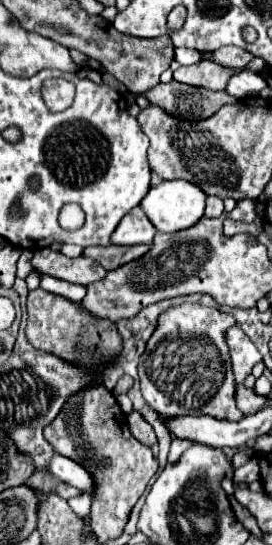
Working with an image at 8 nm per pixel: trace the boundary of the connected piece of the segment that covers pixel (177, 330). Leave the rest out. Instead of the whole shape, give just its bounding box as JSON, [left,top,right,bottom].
[139,303,243,421]

